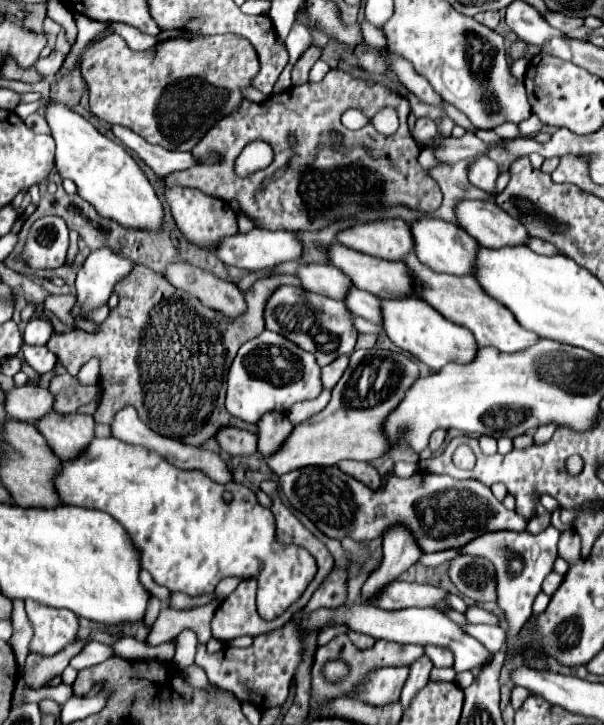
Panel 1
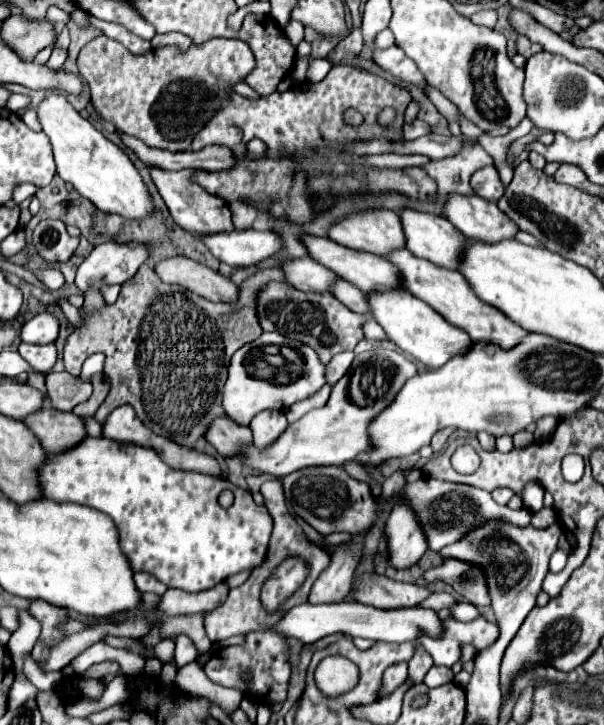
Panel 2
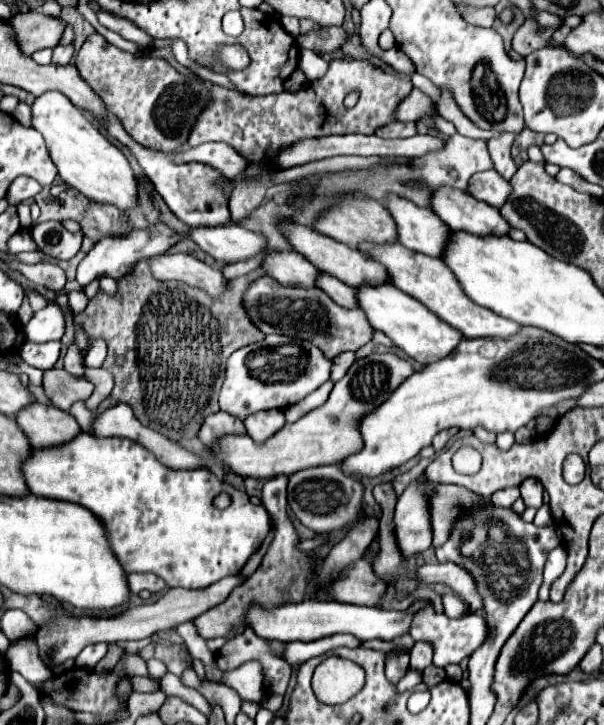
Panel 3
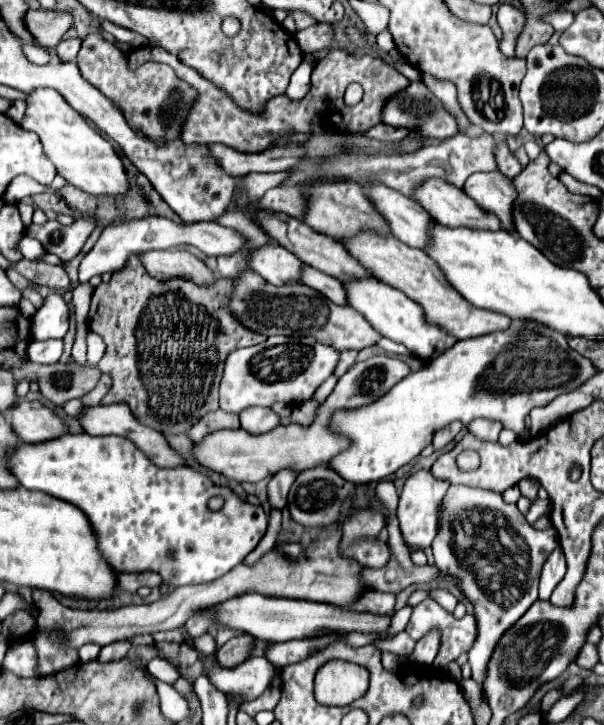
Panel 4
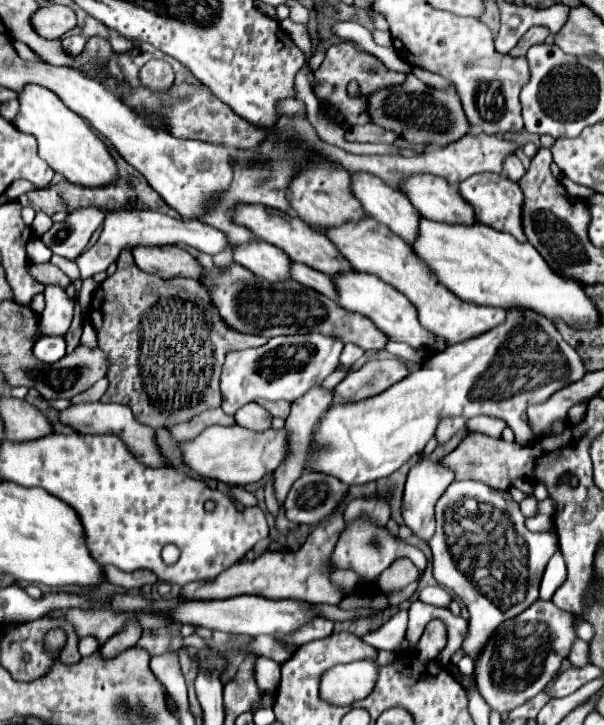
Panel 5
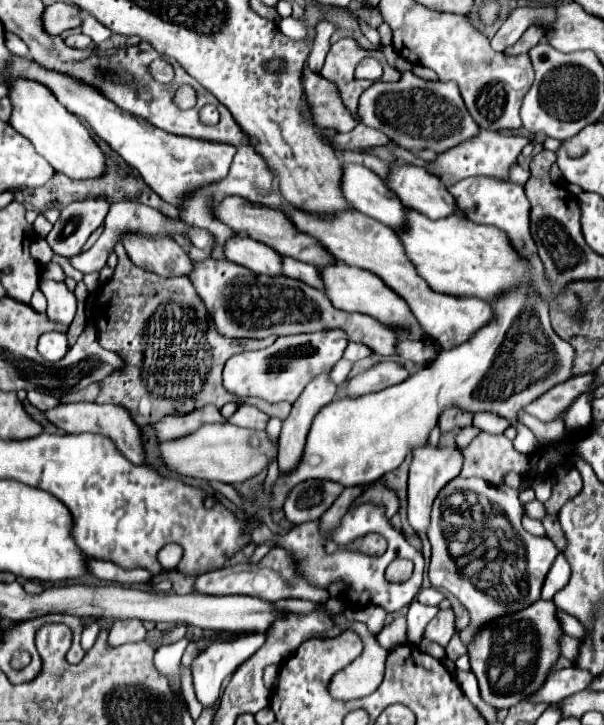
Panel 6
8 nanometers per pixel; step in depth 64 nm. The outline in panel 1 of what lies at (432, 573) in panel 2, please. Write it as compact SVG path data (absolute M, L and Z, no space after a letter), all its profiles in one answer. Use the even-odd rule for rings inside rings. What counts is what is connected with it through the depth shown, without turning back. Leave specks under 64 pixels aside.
M456 556L450 560L448 576L462 596L474 602L496 602L496 572L488 560Z

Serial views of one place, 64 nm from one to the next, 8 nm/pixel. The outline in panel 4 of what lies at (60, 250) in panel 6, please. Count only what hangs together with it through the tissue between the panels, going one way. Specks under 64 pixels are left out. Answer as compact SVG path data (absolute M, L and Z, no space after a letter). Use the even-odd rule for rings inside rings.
M82 216L82 218L74 218L74 222L70 226L64 226L56 220L50 220L44 226L32 224L32 226L28 226L26 234L40 240L42 246L50 254L56 254L58 258L68 262L74 256L78 256L78 252L82 250L84 242L88 240L88 236L92 234L94 228L96 228L96 218Z

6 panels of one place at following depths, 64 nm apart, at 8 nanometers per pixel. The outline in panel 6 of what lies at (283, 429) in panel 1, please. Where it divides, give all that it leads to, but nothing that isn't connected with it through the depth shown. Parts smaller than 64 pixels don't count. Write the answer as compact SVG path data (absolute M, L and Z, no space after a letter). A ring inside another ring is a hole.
M238 406L238 410L228 418L230 424L234 426L240 426L240 428L250 428L250 430L264 430L266 428L266 422L268 422L268 416L258 410L256 406Z

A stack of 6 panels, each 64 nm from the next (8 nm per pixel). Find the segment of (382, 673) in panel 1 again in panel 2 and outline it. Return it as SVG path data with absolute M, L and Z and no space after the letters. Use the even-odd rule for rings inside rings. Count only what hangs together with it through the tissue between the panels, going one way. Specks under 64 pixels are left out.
M398 662L398 664L388 666L384 671L384 684L382 684L384 696L392 694L406 678L408 678L408 664L406 662Z

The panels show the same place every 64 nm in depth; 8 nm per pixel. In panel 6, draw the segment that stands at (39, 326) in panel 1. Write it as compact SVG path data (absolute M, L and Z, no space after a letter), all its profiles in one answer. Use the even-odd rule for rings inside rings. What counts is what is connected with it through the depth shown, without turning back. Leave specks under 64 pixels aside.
M42 280L40 290L48 300L48 310L46 310L48 318L62 324L70 324L76 314L74 292L68 290L64 282L54 282L54 280Z

